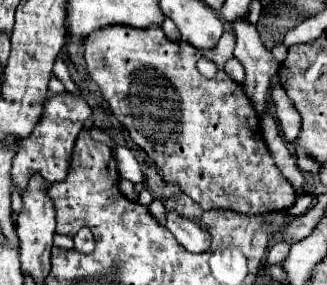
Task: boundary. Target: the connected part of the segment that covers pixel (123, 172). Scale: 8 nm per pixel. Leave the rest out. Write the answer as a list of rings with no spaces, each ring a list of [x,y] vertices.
[[[116,147],[114,151],[116,163],[118,163],[118,175],[122,179],[128,179],[132,183],[142,183],[142,171],[134,157],[134,153],[128,147]]]

